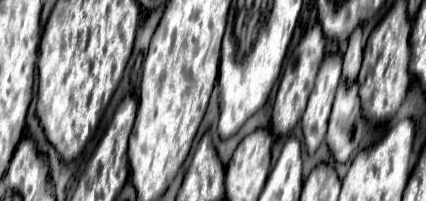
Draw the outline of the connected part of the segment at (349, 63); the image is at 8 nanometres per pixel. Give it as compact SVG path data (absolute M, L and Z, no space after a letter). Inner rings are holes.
M357 27L351 33L351 39L347 43L347 51L343 55L343 79L347 83L353 83L357 79L361 59L363 59L363 39L361 39L361 27Z

